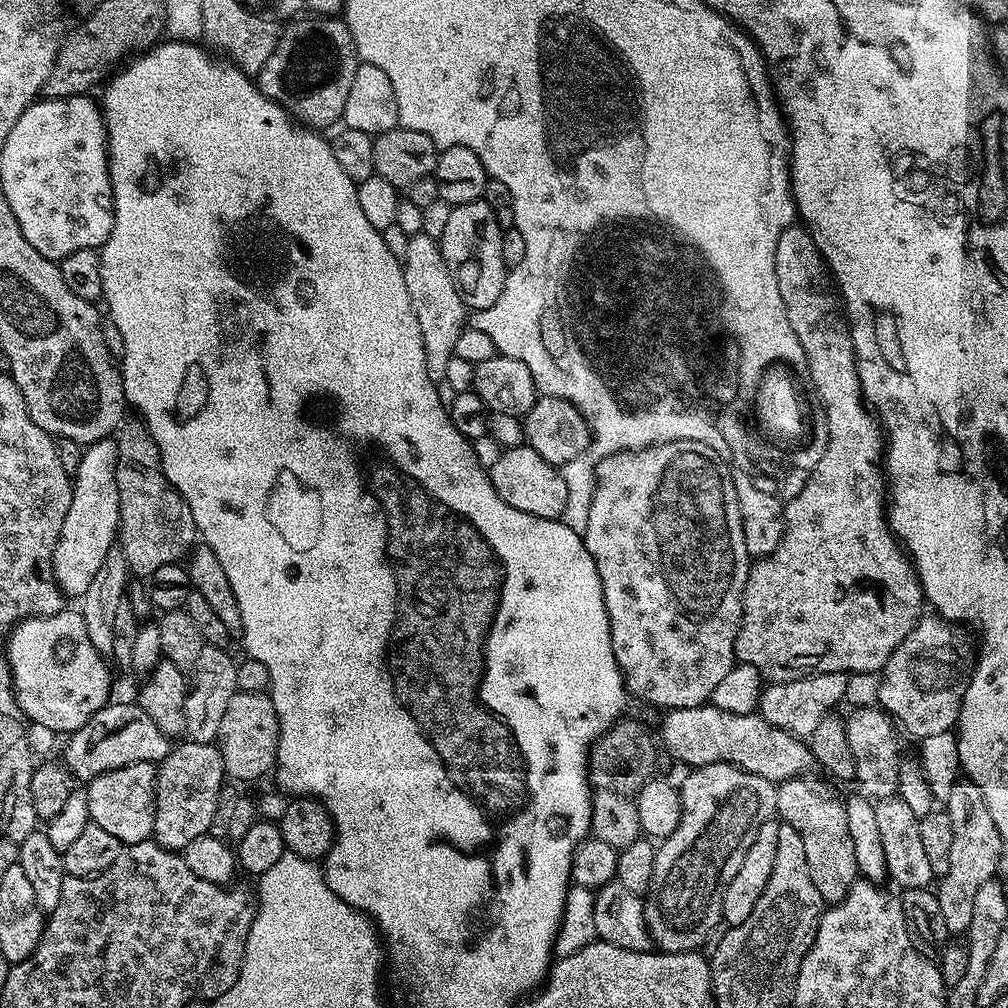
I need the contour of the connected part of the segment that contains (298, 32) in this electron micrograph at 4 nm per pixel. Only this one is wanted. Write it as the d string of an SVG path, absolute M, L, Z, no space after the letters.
M324 14L319 18L296 18L289 24L292 25L281 31L274 54L270 54L270 58L266 58L266 66L262 66L258 87L262 94L266 94L266 98L282 105L293 120L313 130L325 130L343 117L346 97L350 95L350 85L354 82L358 57L352 35L343 19L332 14Z

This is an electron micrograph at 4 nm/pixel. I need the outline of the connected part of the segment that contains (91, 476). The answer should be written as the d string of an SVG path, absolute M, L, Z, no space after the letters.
M111 439L95 440L87 445L82 462L74 473L70 510L62 522L62 534L52 559L52 573L65 597L79 598L86 594L98 566L117 543L118 528L114 523L114 469L116 445Z

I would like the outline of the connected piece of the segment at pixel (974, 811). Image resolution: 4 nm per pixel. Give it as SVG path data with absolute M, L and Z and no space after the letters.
M957 780L954 790L948 795L946 811L950 822L954 822L954 843L950 845L950 866L946 874L939 877L940 888L937 887L935 893L938 906L942 906L942 918L946 918L946 930L949 934L964 934L970 926L970 918L974 918L974 898L978 890L997 875L996 867L1000 864L1006 841L998 834L990 810L986 810L982 790L978 790L971 780Z

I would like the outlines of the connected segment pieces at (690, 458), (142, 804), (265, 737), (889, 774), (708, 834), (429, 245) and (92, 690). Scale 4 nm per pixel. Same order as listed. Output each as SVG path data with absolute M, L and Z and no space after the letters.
M672 441L608 456L596 466L596 489L590 502L590 518L582 535L586 550L590 550L590 558L594 558L594 566L598 566L598 578L602 582L606 614L610 622L614 658L620 667L625 688L635 699L637 696L638 699L660 708L659 710L693 708L709 703L714 694L714 686L718 686L718 682L722 682L722 678L730 674L733 664L737 663L736 635L740 629L744 609L744 583L750 567L732 474L721 457L709 445L698 441Z
M134 762L118 770L110 770L98 778L87 781L86 791L90 802L90 821L114 834L121 845L137 844L153 839L154 810L156 809L157 765Z
M237 690L226 705L222 726L218 726L215 745L220 749L225 773L236 780L256 780L276 768L276 751L280 741L280 723L274 702L267 691Z
M876 706L853 707L849 712L849 716L844 720L844 733L846 742L850 742L850 754L854 754L855 783L860 784L859 791L876 802L895 797L899 790L902 756L900 756L900 744L896 741L897 729L894 727L892 717Z
M707 764L692 768L689 776L678 784L680 793L680 821L666 839L659 841L650 876L646 903L645 924L655 947L662 952L695 952L703 949L708 935L717 931L722 924L722 898L730 878L738 874L746 850L754 843L762 822L776 816L777 785L758 774L734 767L733 764Z
M419 232L409 236L407 255L403 262L406 278L406 294L410 294L410 306L414 306L414 318L418 318L418 330L422 330L422 346L426 353L426 374L430 382L439 390L442 406L448 409L454 404L458 392L446 379L446 364L455 356L455 343L466 327L466 309L460 291L452 280L442 258L439 240Z
M79 610L20 621L8 634L6 651L16 701L31 723L50 726L58 734L71 734L109 703L112 672L104 661L107 659L94 650Z

